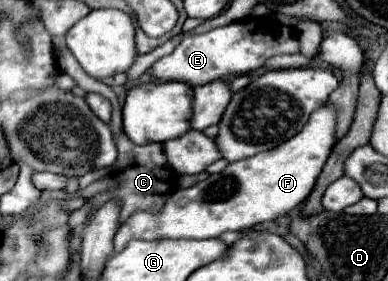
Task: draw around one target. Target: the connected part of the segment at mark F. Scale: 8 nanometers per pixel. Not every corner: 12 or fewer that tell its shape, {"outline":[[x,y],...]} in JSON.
{"outline":[[326,103],[114,237],[212,239],[304,203],[336,143]]}

